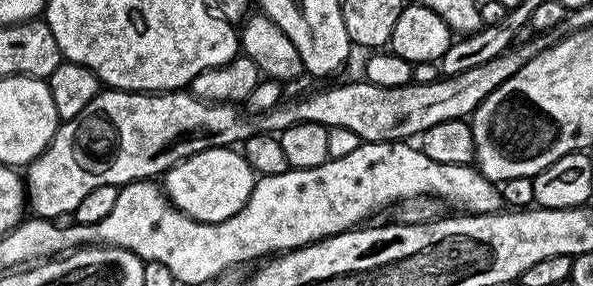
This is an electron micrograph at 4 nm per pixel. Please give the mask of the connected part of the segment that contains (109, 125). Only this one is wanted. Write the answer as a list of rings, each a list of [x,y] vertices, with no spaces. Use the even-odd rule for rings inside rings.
[[[537,34],[532,38],[534,40],[522,39],[514,43],[513,47],[503,54],[491,58],[491,62],[483,62],[483,66],[463,70],[463,74],[442,75],[441,79],[435,82],[426,84],[410,82],[394,88],[375,86],[368,82],[337,84],[334,88],[325,88],[322,92],[313,92],[310,96],[303,97],[298,104],[282,102],[277,107],[270,108],[260,119],[253,118],[253,121],[249,121],[250,117],[232,104],[208,104],[206,100],[196,100],[187,90],[152,94],[102,90],[91,102],[87,102],[83,114],[64,121],[58,127],[51,142],[43,150],[43,154],[39,154],[39,158],[35,158],[32,164],[28,165],[23,176],[28,211],[34,217],[50,222],[56,221],[58,219],[56,216],[68,217],[75,210],[75,206],[83,202],[83,197],[98,186],[111,186],[112,184],[124,186],[136,180],[153,180],[175,167],[180,160],[185,160],[208,148],[240,145],[248,136],[262,129],[270,134],[280,134],[296,124],[322,124],[327,129],[351,130],[359,134],[362,142],[370,144],[412,141],[422,136],[427,130],[431,130],[431,126],[439,126],[439,122],[472,117],[473,111],[485,101],[487,94],[491,94],[491,90],[499,90],[499,86],[503,86],[503,82],[507,82],[511,74],[519,74],[519,70],[523,70],[523,66],[527,66],[531,58],[535,58],[551,43],[550,37],[545,34]]]

